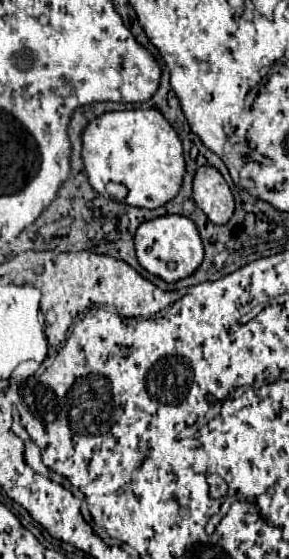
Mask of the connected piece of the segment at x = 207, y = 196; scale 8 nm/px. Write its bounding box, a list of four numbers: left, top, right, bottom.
[192,165,234,225]

